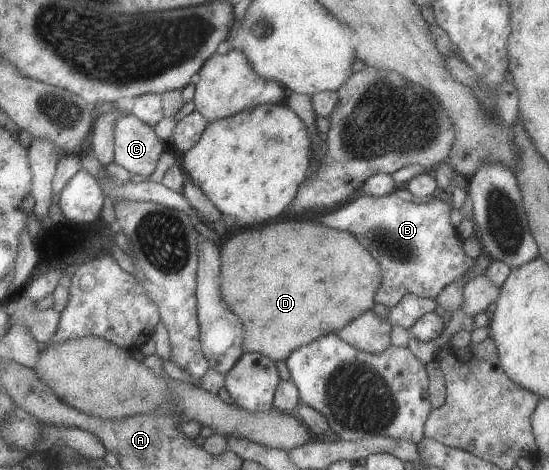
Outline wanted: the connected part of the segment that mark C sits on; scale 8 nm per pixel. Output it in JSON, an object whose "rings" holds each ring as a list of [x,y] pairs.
{"rings":[[[132,114],[122,115],[118,119],[115,128],[115,161],[122,165],[124,170],[127,170],[131,175],[138,175],[142,178],[149,177],[158,166],[156,160],[158,160],[162,150],[164,148],[162,148],[160,140],[156,138],[152,127],[140,122]]]}

